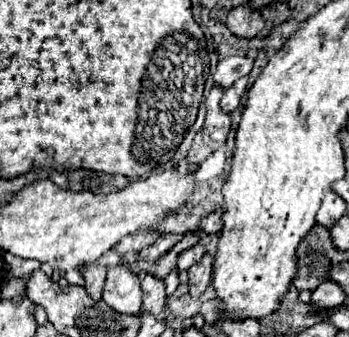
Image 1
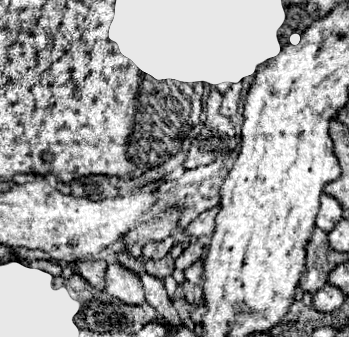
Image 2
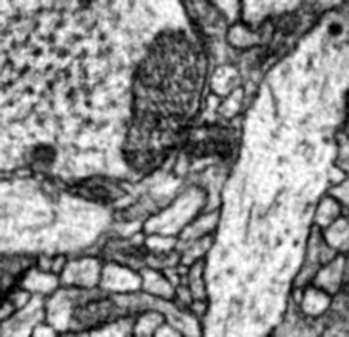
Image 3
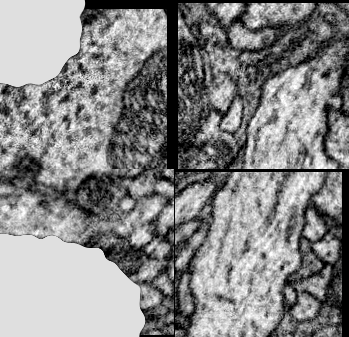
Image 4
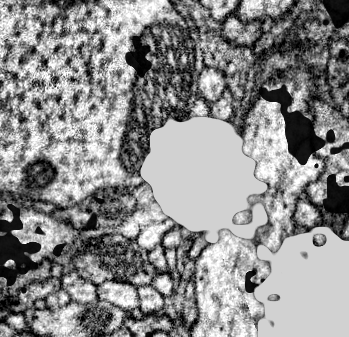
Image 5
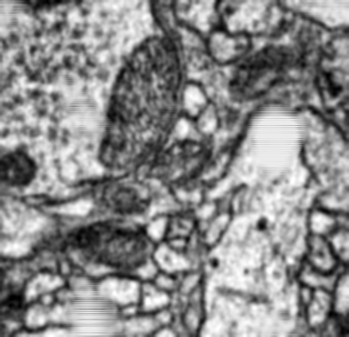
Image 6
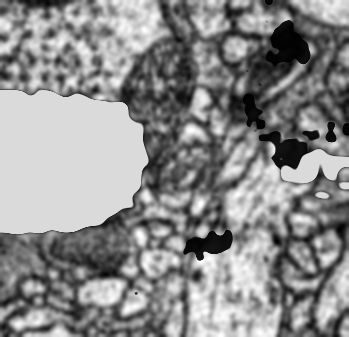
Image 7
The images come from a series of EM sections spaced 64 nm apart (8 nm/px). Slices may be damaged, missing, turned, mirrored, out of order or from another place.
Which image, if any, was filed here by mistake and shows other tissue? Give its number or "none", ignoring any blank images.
none

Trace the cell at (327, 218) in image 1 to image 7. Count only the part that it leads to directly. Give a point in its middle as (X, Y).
(303, 226)

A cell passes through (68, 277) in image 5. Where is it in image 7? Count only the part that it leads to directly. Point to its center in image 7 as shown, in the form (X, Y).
(68, 292)

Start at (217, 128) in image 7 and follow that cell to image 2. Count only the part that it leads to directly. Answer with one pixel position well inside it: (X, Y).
(230, 103)

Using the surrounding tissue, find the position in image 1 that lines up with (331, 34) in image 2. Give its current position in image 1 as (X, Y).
(334, 32)

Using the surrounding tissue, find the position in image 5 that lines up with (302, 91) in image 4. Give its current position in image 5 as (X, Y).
(294, 86)

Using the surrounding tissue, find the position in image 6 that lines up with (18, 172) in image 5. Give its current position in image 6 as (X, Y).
(1, 163)

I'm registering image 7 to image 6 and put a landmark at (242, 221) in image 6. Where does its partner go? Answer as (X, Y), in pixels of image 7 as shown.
(229, 222)

